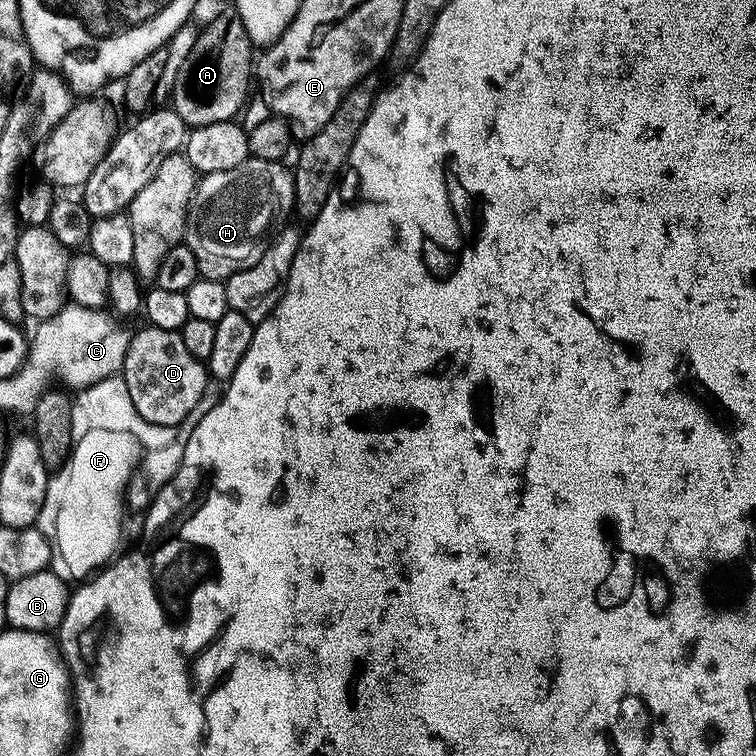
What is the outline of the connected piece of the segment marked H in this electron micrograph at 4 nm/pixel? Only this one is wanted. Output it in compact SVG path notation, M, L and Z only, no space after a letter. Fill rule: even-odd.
M249 158L234 166L234 170L210 172L199 177L184 219L182 243L194 250L194 258L198 258L198 270L203 279L226 282L234 274L254 266L254 262L258 262L258 258L262 258L262 254L270 247L274 234L289 223L288 212L290 216L294 208L294 176L284 166L278 160Z

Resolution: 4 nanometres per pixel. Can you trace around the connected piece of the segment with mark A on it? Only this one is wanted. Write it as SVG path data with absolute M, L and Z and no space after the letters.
M229 10L223 16L214 18L214 22L203 25L196 41L188 51L188 57L175 69L176 81L172 84L172 100L170 107L176 111L178 118L192 128L210 126L214 122L222 122L239 117L240 107L248 96L248 79L254 76L254 45L246 34L246 26L242 26L235 11Z

